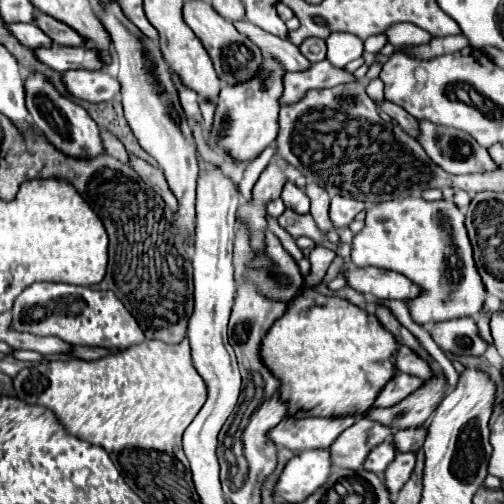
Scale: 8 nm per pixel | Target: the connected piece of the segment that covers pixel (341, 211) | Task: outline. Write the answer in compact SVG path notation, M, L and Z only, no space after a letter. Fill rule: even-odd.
M334 196L332 204L330 204L330 220L334 224L334 228L346 228L352 224L352 220L356 218L356 214L364 208L364 204L360 204L358 200L348 200L344 196Z

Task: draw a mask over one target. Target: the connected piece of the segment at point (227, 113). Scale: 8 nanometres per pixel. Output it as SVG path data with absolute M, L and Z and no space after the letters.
M266 58L266 62L264 62L264 76L256 76L256 80L252 80L252 84L236 84L236 88L224 86L220 90L220 96L218 96L218 104L216 104L216 114L214 114L212 128L206 132L208 146L214 148L214 150L224 150L236 162L250 162L266 146L270 146L270 142L278 134L278 110L280 108L278 108L276 100L280 98L280 88L282 88L280 76L282 74L284 74L284 70L280 68L280 64L276 64L276 60L272 60L272 58Z

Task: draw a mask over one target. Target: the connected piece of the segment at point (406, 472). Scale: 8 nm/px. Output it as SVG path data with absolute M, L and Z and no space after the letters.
M406 452L406 454L396 454L394 462L386 468L384 472L384 484L386 484L386 490L390 492L390 496L394 498L400 488L404 486L404 482L408 480L412 468L414 468L414 462L416 462L416 456L412 452Z

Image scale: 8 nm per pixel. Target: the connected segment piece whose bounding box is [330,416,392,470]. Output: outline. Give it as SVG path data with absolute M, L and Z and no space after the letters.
M362 416L352 428L340 434L340 440L336 440L336 444L332 444L332 466L358 470L364 464L368 452L376 448L376 444L382 444L390 434L390 428L384 428L382 424L372 424L372 420Z

